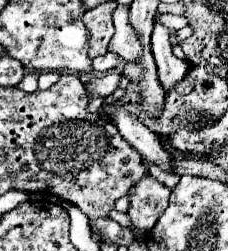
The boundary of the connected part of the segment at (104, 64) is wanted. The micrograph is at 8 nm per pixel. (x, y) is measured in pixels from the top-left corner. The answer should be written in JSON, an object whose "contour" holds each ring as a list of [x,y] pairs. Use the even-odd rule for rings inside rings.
{"contour":[[[106,52],[104,56],[92,60],[92,72],[108,72],[108,70],[116,68],[118,62],[120,62],[120,58],[114,52]]]}

